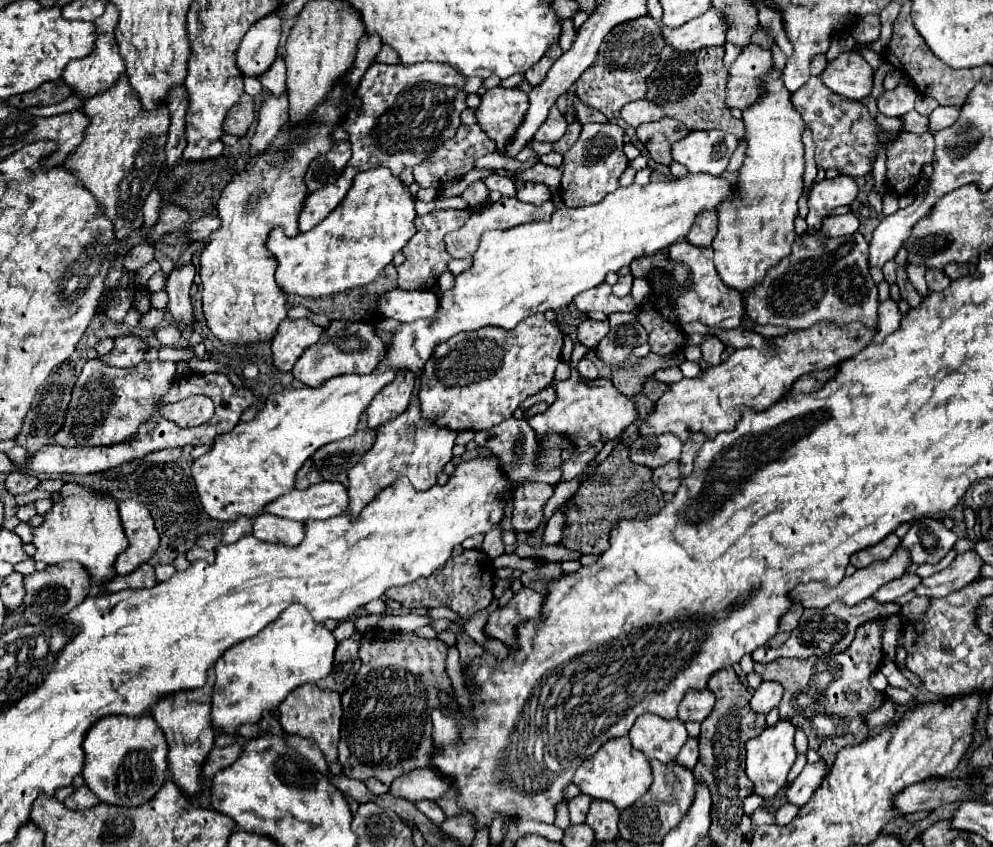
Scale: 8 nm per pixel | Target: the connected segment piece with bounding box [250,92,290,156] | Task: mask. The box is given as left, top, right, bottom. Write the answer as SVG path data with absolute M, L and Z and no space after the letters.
M268 94L258 110L258 126L254 136L250 138L250 156L260 154L272 142L272 138L282 130L288 120L288 94L282 96Z

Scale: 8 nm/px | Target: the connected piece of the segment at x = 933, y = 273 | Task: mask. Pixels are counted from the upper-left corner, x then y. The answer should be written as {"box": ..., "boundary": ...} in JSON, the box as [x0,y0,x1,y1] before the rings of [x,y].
{"box":[926,268,950,292],"boundary":[[[928,268],[926,270],[926,284],[928,284],[928,290],[942,292],[942,290],[946,290],[950,286],[950,278],[938,268]]]}

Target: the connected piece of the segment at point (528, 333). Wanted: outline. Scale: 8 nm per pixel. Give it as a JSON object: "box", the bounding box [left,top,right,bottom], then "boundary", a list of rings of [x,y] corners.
{"box":[420,314,562,430],"boundary":[[[534,314],[516,326],[514,330],[504,328],[484,328],[472,334],[456,334],[452,342],[444,342],[436,356],[426,362],[426,370],[420,378],[420,404],[422,414],[436,416],[436,424],[450,430],[488,430],[498,426],[514,414],[518,404],[528,396],[550,386],[554,380],[554,368],[560,362],[562,352],[562,330],[548,322],[544,314]]]}

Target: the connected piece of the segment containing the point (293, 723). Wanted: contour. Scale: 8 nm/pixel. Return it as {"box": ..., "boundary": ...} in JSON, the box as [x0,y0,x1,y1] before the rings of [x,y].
{"box":[278,684,340,762],"boundary":[[[304,684],[298,690],[292,690],[278,706],[278,720],[288,734],[298,734],[302,738],[314,740],[322,750],[326,762],[334,762],[338,758],[338,740],[340,740],[340,694],[334,690],[320,690],[316,684]]]}

